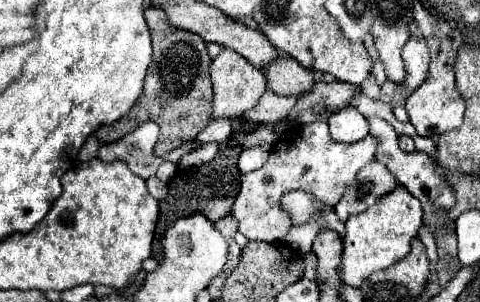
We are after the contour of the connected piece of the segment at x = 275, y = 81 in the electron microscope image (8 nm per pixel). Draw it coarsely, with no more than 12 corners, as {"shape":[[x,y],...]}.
{"shape":[[290,57],[270,67],[268,87],[282,97],[310,93],[312,71]]}

